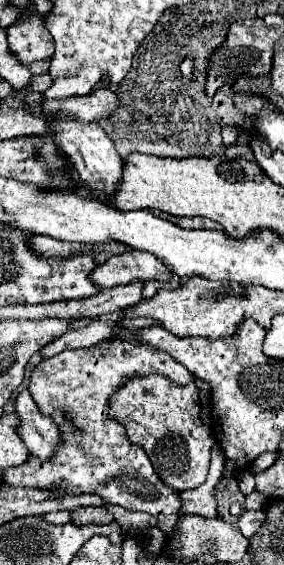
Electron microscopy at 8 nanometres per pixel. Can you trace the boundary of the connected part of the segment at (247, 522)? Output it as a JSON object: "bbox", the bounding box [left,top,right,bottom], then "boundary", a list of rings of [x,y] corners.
{"bbox":[237,508,263,538],"boundary":[[[263,508],[243,512],[237,526],[239,526],[239,530],[241,530],[247,538],[253,538],[253,536],[259,532],[259,526],[263,526]]]}

